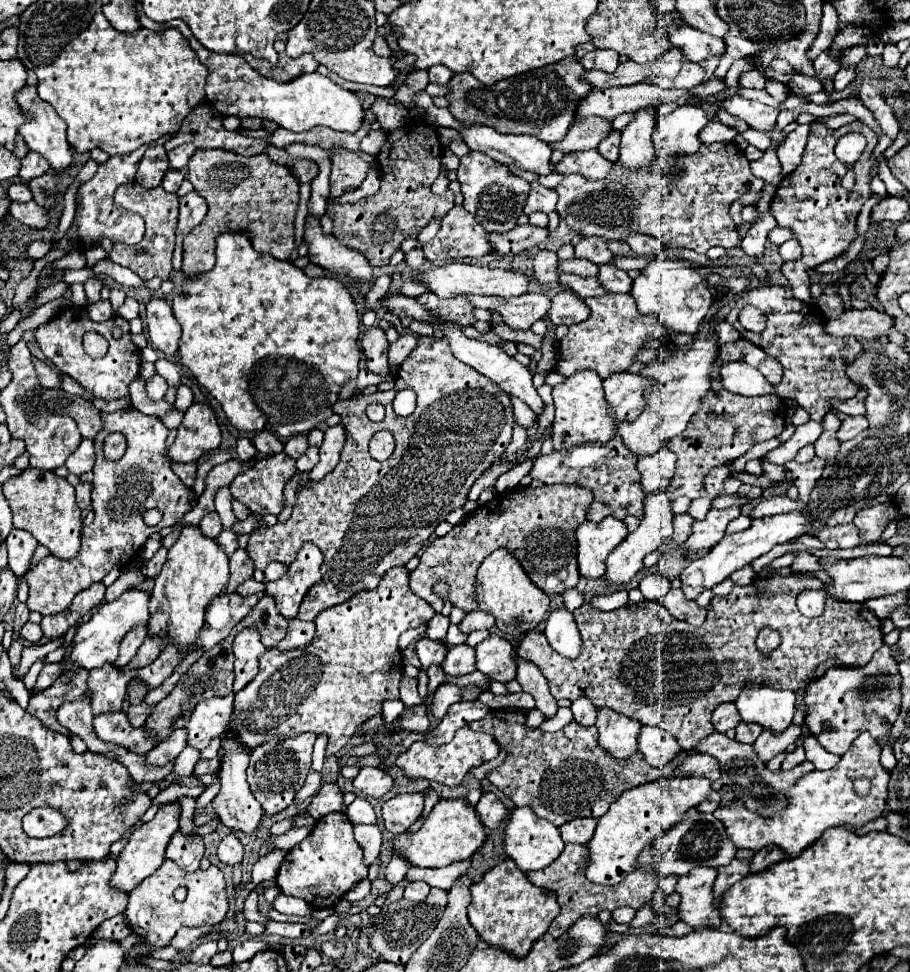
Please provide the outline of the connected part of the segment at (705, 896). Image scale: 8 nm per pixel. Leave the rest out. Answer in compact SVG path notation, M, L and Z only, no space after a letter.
M697 867L688 875L678 876L675 891L681 895L677 917L691 927L719 929L721 917L713 911L713 884L717 869Z

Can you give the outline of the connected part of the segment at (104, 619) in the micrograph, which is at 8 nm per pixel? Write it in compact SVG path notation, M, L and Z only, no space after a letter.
M131 587L119 599L111 603L103 603L99 611L77 629L77 635L73 639L73 653L63 671L79 669L79 667L93 669L93 667L101 667L103 663L115 663L119 655L119 643L125 637L125 633L133 629L137 623L149 625L149 599L151 595L147 591Z

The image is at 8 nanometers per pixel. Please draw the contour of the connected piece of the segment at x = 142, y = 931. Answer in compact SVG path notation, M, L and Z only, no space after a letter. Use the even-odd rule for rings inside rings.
M165 859L163 865L143 879L131 893L129 893L129 905L125 909L127 925L133 929L133 933L145 937L143 941L149 945L165 947L173 939L173 935L181 927L203 927L203 925L215 925L219 923L227 913L227 895L225 895L225 879L219 867L211 865L209 869L197 869L193 873L181 871L177 863L171 863L171 859ZM177 887L187 887L187 899L183 903L177 903L173 899L173 891Z

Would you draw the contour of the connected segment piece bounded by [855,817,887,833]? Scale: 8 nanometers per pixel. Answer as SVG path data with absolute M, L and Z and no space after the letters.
M879 817L879 819L873 819L869 821L867 825L863 825L861 829L855 829L855 833L869 833L869 831L885 831L887 829L887 819L885 817Z

